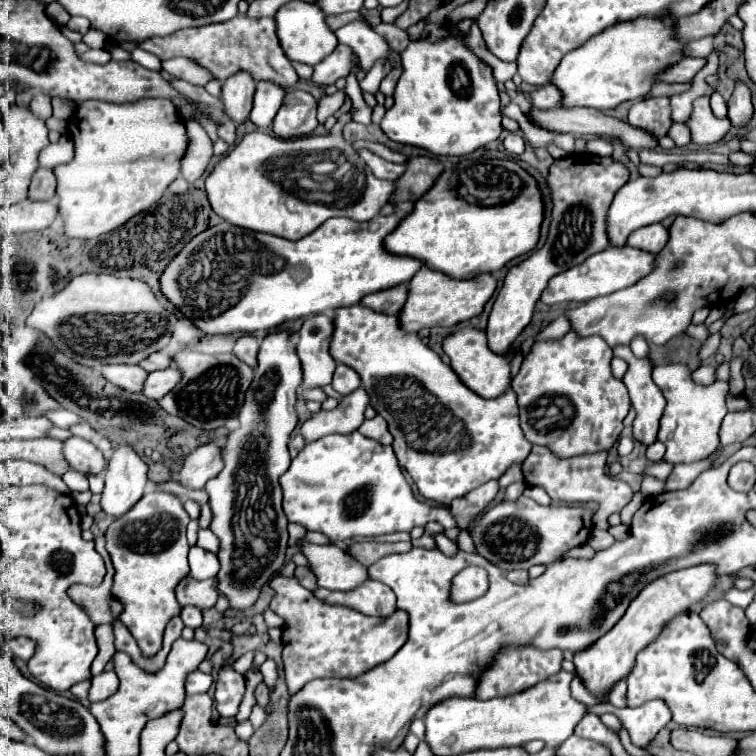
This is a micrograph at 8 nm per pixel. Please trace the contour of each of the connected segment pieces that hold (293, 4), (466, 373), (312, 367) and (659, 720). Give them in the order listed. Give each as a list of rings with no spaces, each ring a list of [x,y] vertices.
[[[290,1],[276,13],[274,19],[276,19],[276,25],[278,25],[280,45],[282,45],[286,57],[290,61],[298,61],[298,63],[306,63],[306,65],[314,67],[338,45],[334,31],[326,23],[324,11],[320,11],[320,7],[314,5],[314,3]]]
[[[456,327],[448,337],[442,341],[442,351],[450,359],[450,367],[460,377],[460,381],[478,393],[484,399],[494,399],[502,395],[510,385],[510,365],[506,357],[492,353],[486,345],[486,333],[476,327]]]
[[[318,315],[312,321],[304,321],[298,335],[300,343],[296,347],[296,353],[304,371],[302,387],[314,389],[330,385],[336,369],[336,361],[328,353],[328,343],[332,337],[332,317]]]
[[[648,701],[636,709],[615,708],[610,702],[587,708],[587,713],[598,716],[607,712],[618,715],[620,719],[630,719],[626,721],[626,731],[631,742],[640,748],[647,746],[658,735],[658,731],[666,727],[670,719],[670,709],[666,707],[664,701]]]

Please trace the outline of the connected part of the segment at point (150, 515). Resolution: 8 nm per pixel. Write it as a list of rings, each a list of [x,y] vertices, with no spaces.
[[[148,491],[126,515],[114,519],[114,523],[108,527],[106,531],[106,549],[112,557],[116,575],[114,575],[114,585],[112,585],[112,595],[122,603],[122,613],[118,615],[118,619],[128,627],[128,631],[136,637],[140,649],[144,651],[144,655],[154,655],[160,645],[162,645],[162,633],[166,623],[180,615],[182,607],[176,601],[176,585],[180,583],[180,579],[186,579],[190,575],[190,567],[188,567],[188,541],[186,541],[186,525],[188,525],[190,517],[182,507],[182,501],[172,495],[172,493],[164,493],[164,491]]]

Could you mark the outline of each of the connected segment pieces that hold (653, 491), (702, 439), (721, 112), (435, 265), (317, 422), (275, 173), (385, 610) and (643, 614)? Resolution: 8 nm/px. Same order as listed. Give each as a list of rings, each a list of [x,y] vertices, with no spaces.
[[[644,477],[640,489],[644,495],[660,495],[666,491],[666,485],[664,485],[664,481],[658,481],[654,477]]]
[[[684,363],[656,369],[654,383],[660,387],[660,391],[668,401],[660,421],[660,431],[658,431],[658,439],[666,445],[664,459],[672,465],[678,465],[678,463],[694,463],[710,457],[720,445],[718,429],[722,423],[722,417],[728,413],[726,409],[728,383],[716,381],[712,385],[698,385],[692,381],[692,371]]]
[[[714,92],[710,96],[710,106],[713,114],[718,118],[724,118],[727,116],[727,105],[724,98],[719,94]]]
[[[462,159],[446,167],[434,187],[416,203],[414,211],[386,237],[386,249],[396,255],[410,255],[428,267],[456,279],[470,279],[480,273],[498,271],[512,259],[532,251],[540,239],[544,201],[536,179],[516,161],[508,159]]]
[[[360,387],[354,393],[346,395],[338,403],[336,409],[332,409],[332,411],[318,411],[308,421],[304,421],[302,427],[300,427],[300,435],[306,441],[316,441],[316,439],[320,439],[324,435],[330,435],[330,433],[350,435],[364,421],[366,405],[368,405],[368,395]]]
[[[338,129],[328,135],[298,139],[280,139],[254,131],[220,157],[206,179],[206,191],[214,213],[224,221],[296,241],[330,217],[370,221],[388,203],[394,183],[376,179]]]
[[[366,581],[358,589],[346,593],[328,591],[328,589],[316,589],[314,593],[324,603],[360,609],[360,613],[372,617],[388,617],[396,611],[396,595],[388,585],[380,581]]]
[[[710,563],[680,569],[674,573],[668,573],[652,583],[648,583],[640,595],[630,603],[624,617],[606,633],[602,639],[592,643],[592,647],[586,647],[584,651],[574,653],[574,665],[576,675],[582,679],[584,687],[590,689],[592,695],[596,695],[600,701],[606,701],[606,695],[612,691],[612,687],[626,679],[632,673],[632,667],[636,663],[636,655],[660,635],[664,629],[664,623],[668,619],[674,619],[676,615],[692,609],[698,601],[702,601],[716,585],[716,567]]]

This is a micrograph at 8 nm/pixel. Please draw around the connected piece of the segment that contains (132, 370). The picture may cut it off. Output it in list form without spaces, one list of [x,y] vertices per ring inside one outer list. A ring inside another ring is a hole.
[[[104,365],[102,375],[126,391],[142,391],[148,371],[140,365]]]

